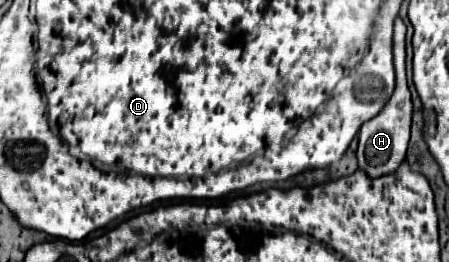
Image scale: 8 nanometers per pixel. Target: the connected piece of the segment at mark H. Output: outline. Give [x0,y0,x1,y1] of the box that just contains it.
[358,16,412,178]

